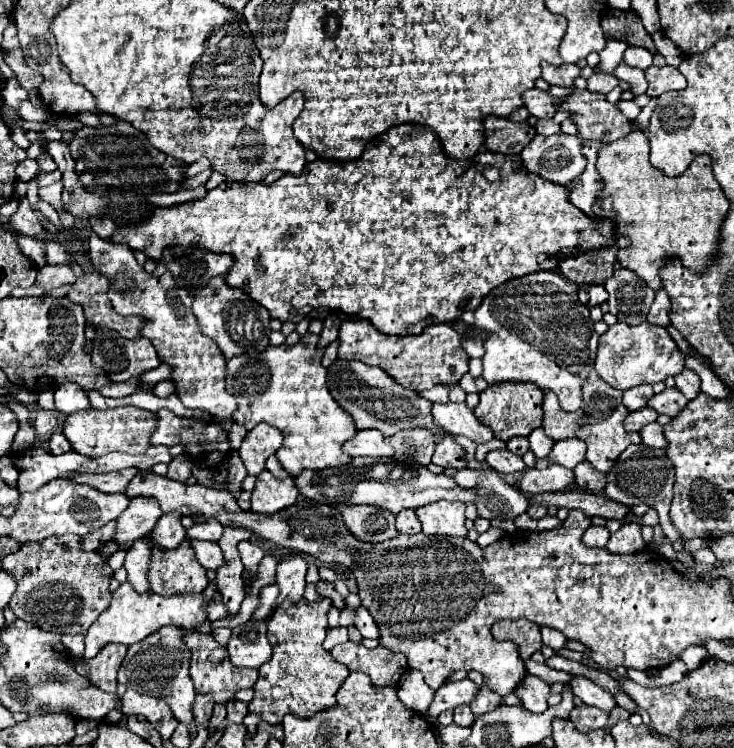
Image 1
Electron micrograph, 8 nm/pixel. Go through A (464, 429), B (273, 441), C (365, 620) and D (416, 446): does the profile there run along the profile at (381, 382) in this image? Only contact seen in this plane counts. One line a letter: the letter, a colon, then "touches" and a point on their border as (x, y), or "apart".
A: touches (437, 423)
B: apart
C: apart
D: touches (414, 428)

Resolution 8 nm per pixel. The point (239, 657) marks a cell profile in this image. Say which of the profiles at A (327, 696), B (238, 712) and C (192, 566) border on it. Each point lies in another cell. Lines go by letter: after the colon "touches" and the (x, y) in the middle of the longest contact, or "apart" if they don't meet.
A: touches (270, 643)
B: apart
C: apart

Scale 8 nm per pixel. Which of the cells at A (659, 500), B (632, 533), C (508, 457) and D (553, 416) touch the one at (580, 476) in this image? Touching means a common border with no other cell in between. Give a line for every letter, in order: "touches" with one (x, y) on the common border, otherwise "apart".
A: touches (605, 484)
B: apart
C: apart
D: touches (594, 468)

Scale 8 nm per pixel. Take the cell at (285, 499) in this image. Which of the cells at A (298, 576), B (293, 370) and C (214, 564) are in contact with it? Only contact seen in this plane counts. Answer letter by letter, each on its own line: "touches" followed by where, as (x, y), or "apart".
A: apart
B: touches (283, 468)
C: apart

